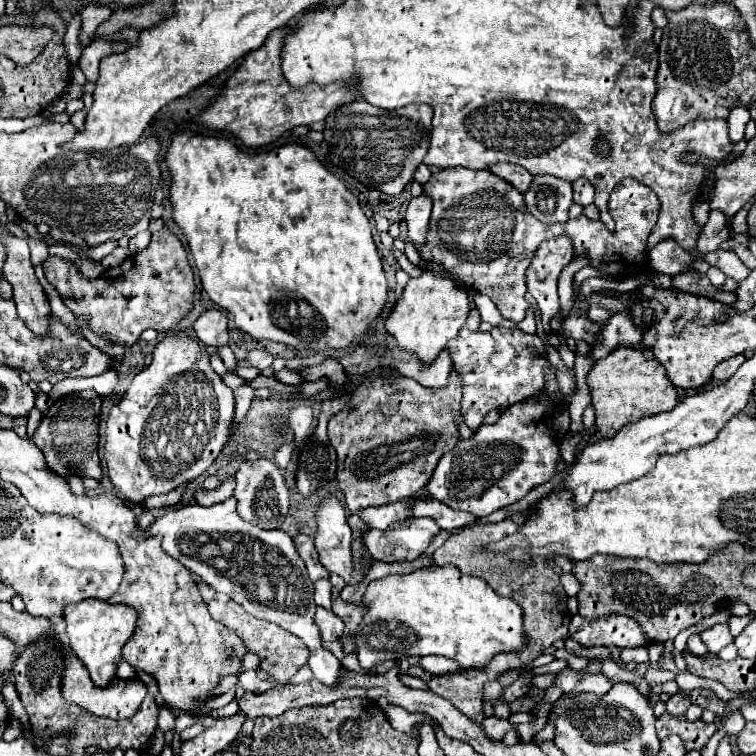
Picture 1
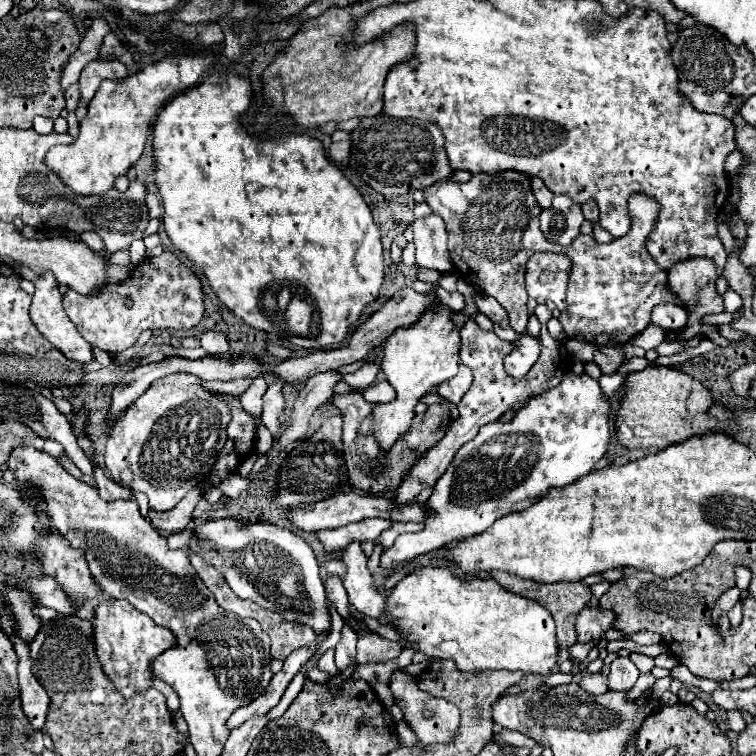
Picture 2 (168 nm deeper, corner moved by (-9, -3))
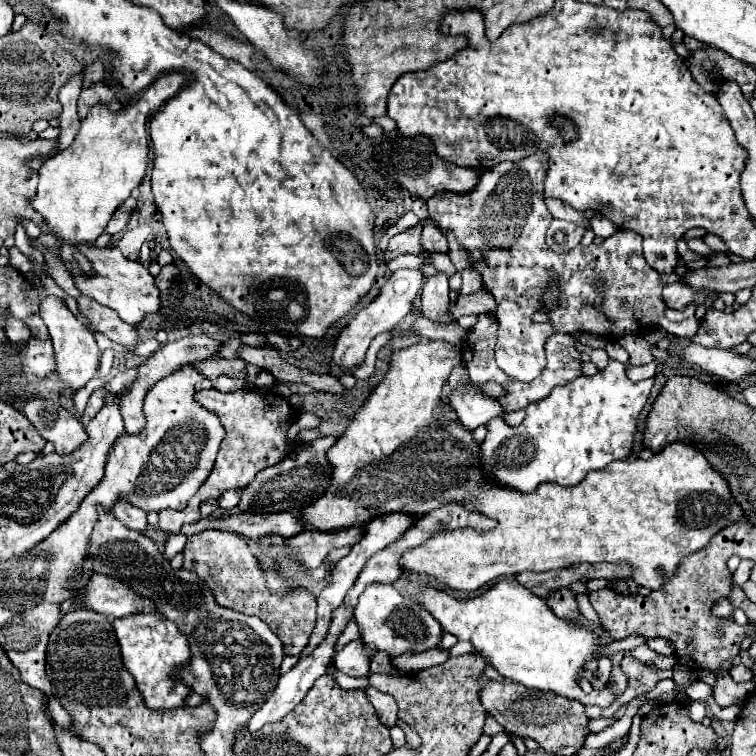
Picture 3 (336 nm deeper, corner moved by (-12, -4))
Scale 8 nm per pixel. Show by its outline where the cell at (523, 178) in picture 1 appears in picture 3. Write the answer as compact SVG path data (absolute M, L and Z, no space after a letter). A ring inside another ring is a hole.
M546 199L546 207L550 211L552 217L558 217L558 219L566 219L566 221L574 221L574 223L580 223L584 227L588 227L588 221L584 221L582 213L580 211L574 211L568 203L564 201L556 201L556 199Z

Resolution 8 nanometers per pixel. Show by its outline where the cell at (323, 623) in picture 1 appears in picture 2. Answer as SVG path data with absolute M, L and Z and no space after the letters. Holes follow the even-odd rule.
M343 626L341 642L335 648L335 666L339 668L339 672L345 670L347 666L357 664L355 662L355 644L357 644L357 634L349 626Z

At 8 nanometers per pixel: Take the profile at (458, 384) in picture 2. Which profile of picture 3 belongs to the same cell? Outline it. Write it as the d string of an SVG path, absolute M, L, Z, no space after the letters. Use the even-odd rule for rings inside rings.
M472 389L452 391L450 397L448 397L448 403L456 411L460 425L464 429L468 429L468 431L476 429L478 425L486 425L494 417L504 415L502 407L496 401L492 401L492 399L484 397L484 395L478 395Z

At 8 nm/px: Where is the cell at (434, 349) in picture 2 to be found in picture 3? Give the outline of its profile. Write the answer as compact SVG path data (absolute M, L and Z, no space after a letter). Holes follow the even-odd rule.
M432 339L390 355L388 371L382 383L370 393L344 435L328 451L328 461L334 467L332 483L320 499L302 509L302 519L306 525L314 525L316 529L366 525L366 521L392 511L422 517L424 513L430 513L448 501L458 501L470 511L484 511L486 515L498 519L500 525L488 533L474 529L436 533L418 549L410 549L402 555L400 563L404 571L428 573L452 589L472 593L488 581L518 575L522 571L540 573L566 569L578 563L628 561L632 565L632 579L638 585L656 591L664 581L674 577L680 559L704 549L712 537L720 533L720 529L746 519L740 505L732 501L728 481L712 467L712 463L692 441L674 441L664 451L654 453L646 461L612 461L608 467L588 473L588 477L584 477L584 481L574 487L542 483L534 493L524 495L492 485L478 469L478 441L458 425L454 411L444 411L440 405L442 387L460 361L462 359L460 353L456 353L456 345Z

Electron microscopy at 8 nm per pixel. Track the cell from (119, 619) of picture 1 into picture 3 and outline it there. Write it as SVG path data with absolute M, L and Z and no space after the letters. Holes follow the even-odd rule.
M132 613L132 617L122 617L114 621L114 633L120 641L120 653L124 667L132 673L144 703L150 709L174 709L182 707L184 699L190 695L190 687L172 681L168 677L172 667L184 665L190 661L190 647L186 635L178 631L172 621L162 619L158 613Z

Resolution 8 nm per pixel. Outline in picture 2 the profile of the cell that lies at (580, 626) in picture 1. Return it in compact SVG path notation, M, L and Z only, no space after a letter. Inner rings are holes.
M585 606L577 620L575 620L575 632L579 642L589 642L593 638L603 638L603 632L611 628L613 614L599 608L599 606Z

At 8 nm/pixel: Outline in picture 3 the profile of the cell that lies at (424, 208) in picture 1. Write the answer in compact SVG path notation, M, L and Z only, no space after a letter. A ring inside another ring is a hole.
M436 273L434 277L428 277L424 287L422 287L422 311L424 317L432 319L432 321L440 321L440 323L448 323L452 321L446 315L446 307L448 307L448 277L446 273Z

